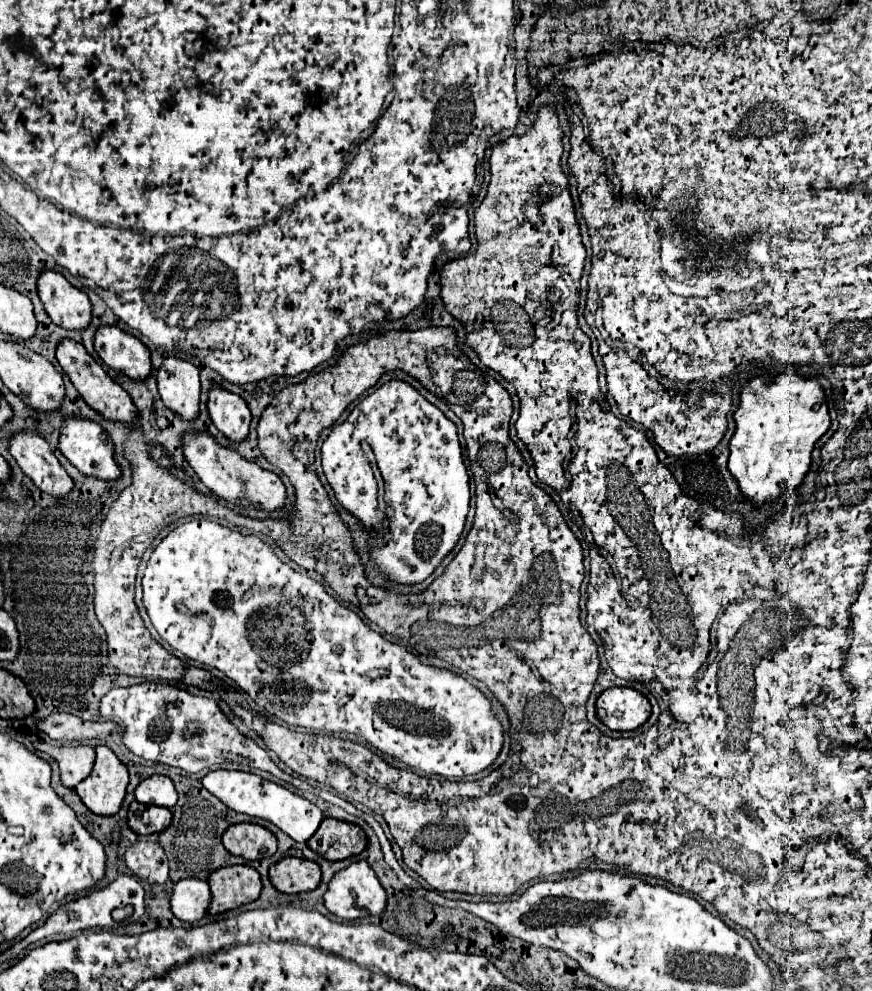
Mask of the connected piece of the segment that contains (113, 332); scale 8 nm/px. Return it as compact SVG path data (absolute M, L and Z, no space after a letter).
M100 326L94 336L94 350L114 370L144 380L150 374L150 350L136 336L118 326Z

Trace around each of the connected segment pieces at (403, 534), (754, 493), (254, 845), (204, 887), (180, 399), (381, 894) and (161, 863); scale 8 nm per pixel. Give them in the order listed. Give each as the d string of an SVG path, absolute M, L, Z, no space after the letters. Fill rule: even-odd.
M392 380L380 386L380 390L370 394L370 398L364 398L358 404L358 408L350 412L344 424L334 426L322 444L322 470L340 506L348 510L352 516L356 516L364 530L374 534L376 540L370 542L368 556L374 560L378 574L382 578L406 586L420 584L440 566L440 562L458 544L466 524L470 488L456 424L448 420L434 404L430 404L410 384ZM366 444L372 448L376 466L384 478L382 504L378 500L378 484L370 468L370 460L362 448Z
M784 372L780 376L766 374L750 378L740 390L740 406L734 412L734 420L736 432L730 440L728 470L738 480L744 496L748 496L754 504L776 500L784 486L800 486L810 468L814 444L826 432L826 428L830 428L824 388L818 382L790 382L790 372Z
M232 824L222 836L224 848L246 860L262 860L276 852L276 836L260 824Z
M180 880L170 894L170 910L182 922L196 922L206 914L210 904L210 886L206 880Z
M174 356L166 358L156 372L158 394L162 402L188 422L198 416L200 404L198 372L200 372L198 366Z
M358 860L332 876L328 890L324 894L324 906L328 908L328 912L344 920L356 920L356 918L364 918L370 914L376 916L376 914L382 914L382 908L386 906L386 890L374 876L374 870L368 866L368 862Z
M140 840L126 850L126 866L136 878L150 884L164 884L168 880L168 860L160 844Z

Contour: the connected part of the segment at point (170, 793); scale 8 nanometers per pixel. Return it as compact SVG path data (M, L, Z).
M150 776L136 788L136 800L142 804L154 804L172 808L178 800L178 794L174 790L174 784L168 776Z

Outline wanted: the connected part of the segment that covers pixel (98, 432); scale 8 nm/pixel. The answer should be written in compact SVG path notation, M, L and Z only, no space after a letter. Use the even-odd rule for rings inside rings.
M68 416L60 426L60 452L76 466L80 472L88 476L96 476L100 480L114 480L120 476L120 466L114 460L114 446L98 422Z

